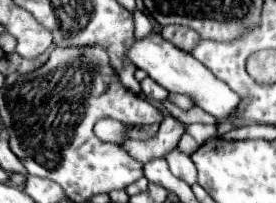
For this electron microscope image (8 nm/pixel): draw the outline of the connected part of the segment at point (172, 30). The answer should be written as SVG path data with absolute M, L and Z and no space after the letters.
M167 25L167 27L163 27L161 35L167 41L173 41L173 45L183 49L183 51L191 51L197 45L197 39L199 39L199 35L193 29L181 27L181 25Z

